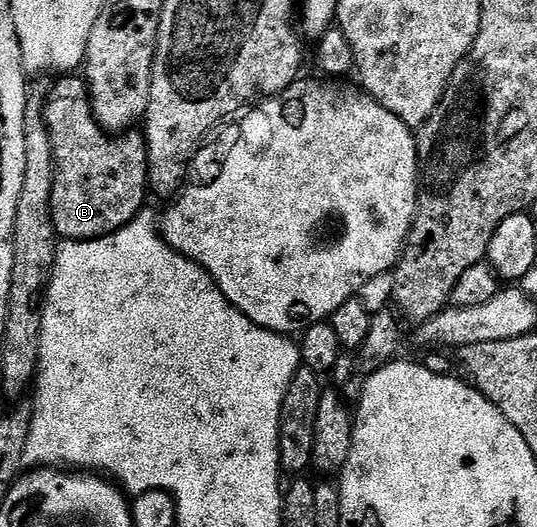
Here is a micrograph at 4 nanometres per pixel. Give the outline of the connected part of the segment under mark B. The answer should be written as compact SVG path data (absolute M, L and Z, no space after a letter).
M72 77L61 79L64 80L56 88L48 91L44 111L54 160L50 227L64 241L101 239L141 214L144 190L147 192L150 187L148 145L140 133L113 137L101 130L90 116L85 96L76 95Z

